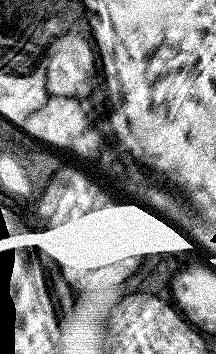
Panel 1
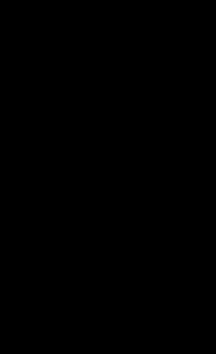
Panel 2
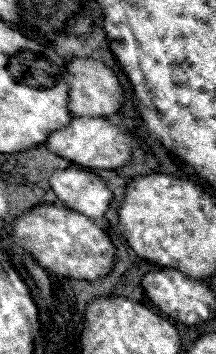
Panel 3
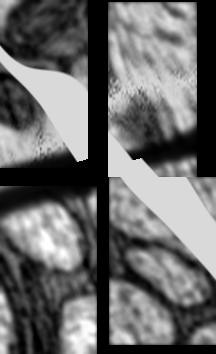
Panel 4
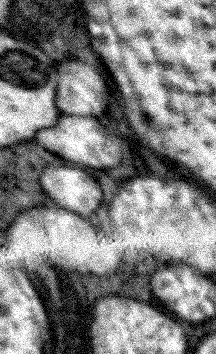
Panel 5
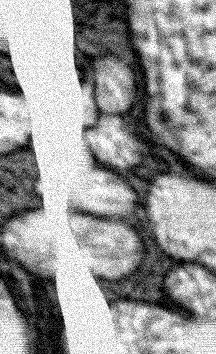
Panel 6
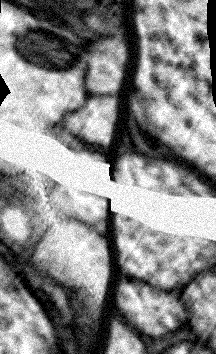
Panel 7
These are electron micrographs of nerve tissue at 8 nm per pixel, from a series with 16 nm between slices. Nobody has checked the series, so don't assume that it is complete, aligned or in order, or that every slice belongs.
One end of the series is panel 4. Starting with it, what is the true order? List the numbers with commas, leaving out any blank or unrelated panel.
4, 6, 5, 7, 1, 3

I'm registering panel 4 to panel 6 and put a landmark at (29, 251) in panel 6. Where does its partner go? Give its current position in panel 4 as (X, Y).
(15, 222)

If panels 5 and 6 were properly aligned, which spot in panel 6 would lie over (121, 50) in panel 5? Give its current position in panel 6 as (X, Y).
(160, 47)

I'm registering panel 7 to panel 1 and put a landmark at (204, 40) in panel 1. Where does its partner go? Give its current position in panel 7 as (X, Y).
(201, 46)

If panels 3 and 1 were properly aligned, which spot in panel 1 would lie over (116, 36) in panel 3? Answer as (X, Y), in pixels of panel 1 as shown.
(93, 8)

